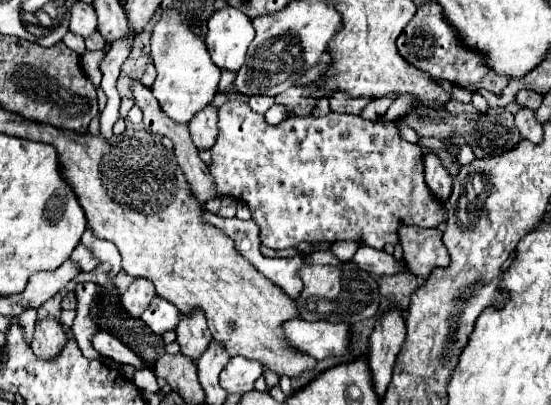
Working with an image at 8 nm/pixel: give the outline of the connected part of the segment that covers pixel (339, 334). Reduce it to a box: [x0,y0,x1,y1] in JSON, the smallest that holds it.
[281,318,347,360]

